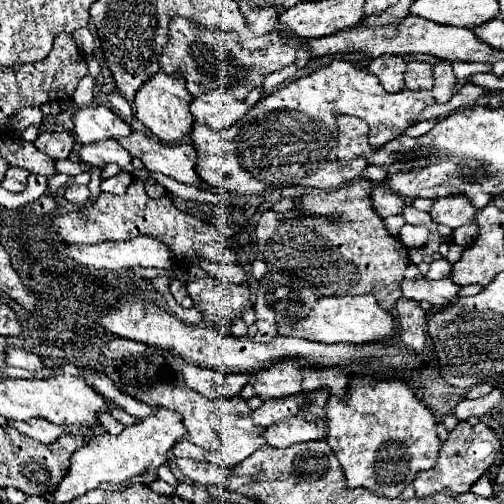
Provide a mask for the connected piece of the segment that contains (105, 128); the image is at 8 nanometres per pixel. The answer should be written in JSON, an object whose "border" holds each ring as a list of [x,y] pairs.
{"border":[[[83,106],[73,114],[73,132],[83,144],[87,144],[129,136],[131,128],[117,114],[113,114],[109,106]]]}

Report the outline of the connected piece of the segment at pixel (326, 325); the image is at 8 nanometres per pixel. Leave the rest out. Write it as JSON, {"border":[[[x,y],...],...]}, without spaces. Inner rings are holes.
{"border":[[[363,294],[363,296],[343,296],[343,298],[319,298],[315,308],[309,316],[303,320],[281,324],[277,330],[281,336],[297,336],[311,342],[323,342],[323,344],[367,344],[367,342],[379,342],[393,334],[393,318],[389,312],[385,312],[375,296]]]}

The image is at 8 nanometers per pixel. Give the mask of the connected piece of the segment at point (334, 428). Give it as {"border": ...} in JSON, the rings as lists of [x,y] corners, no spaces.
{"border":[[[351,378],[345,396],[329,398],[327,418],[327,444],[341,462],[349,488],[363,486],[397,498],[419,470],[429,470],[437,462],[441,448],[437,420],[401,378]]]}

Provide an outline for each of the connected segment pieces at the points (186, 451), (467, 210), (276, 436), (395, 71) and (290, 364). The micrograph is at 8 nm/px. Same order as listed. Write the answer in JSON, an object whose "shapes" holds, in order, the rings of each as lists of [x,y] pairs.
{"shapes":[[[[187,440],[177,442],[171,448],[171,452],[175,454],[175,458],[191,458],[191,460],[203,460],[203,456],[205,456],[205,452],[201,452],[195,444],[189,444]]],[[[449,196],[449,198],[435,200],[429,210],[429,216],[437,224],[445,224],[451,230],[469,224],[475,218],[475,214],[477,208],[473,208],[465,196]]],[[[281,420],[269,428],[263,430],[261,434],[269,446],[273,448],[287,448],[291,444],[297,442],[309,442],[309,440],[317,440],[325,436],[325,424],[321,420]]],[[[383,54],[379,58],[373,58],[369,62],[367,70],[373,72],[375,76],[379,76],[379,80],[387,92],[401,92],[405,88],[407,64],[403,58]]],[[[281,360],[269,368],[259,370],[251,378],[251,384],[261,400],[299,394],[303,390],[301,382],[303,382],[301,366],[295,360]]]]}

